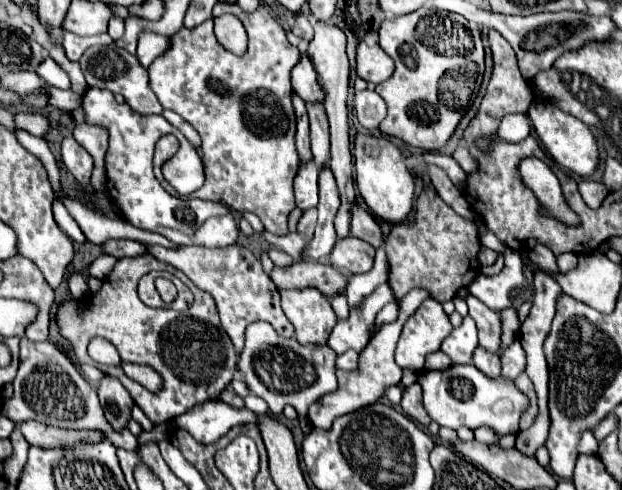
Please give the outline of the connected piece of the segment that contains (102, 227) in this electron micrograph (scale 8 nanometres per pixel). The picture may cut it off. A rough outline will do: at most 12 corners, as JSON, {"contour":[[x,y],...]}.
{"contour":[[63,196],[69,214],[93,244],[133,238],[171,246],[161,234],[135,228],[121,218],[105,218]]}

